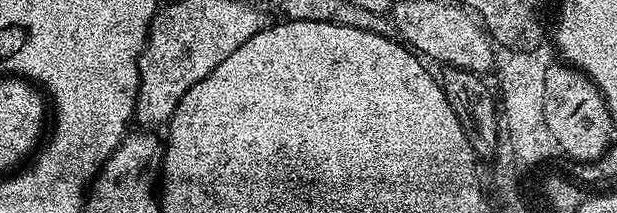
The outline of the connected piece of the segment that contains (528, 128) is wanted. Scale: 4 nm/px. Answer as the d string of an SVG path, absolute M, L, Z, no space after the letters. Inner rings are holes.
M540 45L536 50L506 50L497 49L494 54L495 89L501 104L499 117L502 119L502 130L508 133L508 146L512 149L511 157L516 161L516 176L514 180L520 184L528 174L531 166L544 162L558 147L554 136L550 136L550 128L546 124L544 97L546 96L546 72L554 64L554 54L547 45ZM520 100L527 100L522 107L517 108Z

